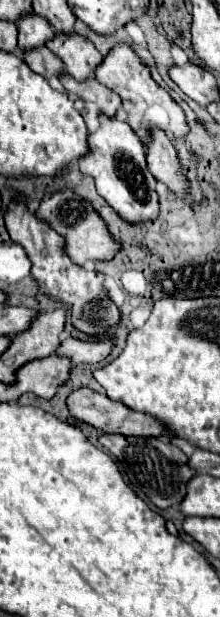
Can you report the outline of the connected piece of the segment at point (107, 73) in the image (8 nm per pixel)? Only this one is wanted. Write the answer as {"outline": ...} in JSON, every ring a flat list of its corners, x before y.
{"outline":[[117,45,109,51,109,55,103,59,101,67,97,69,97,81,105,87,109,87,113,93,117,93,123,101,123,111,127,113,125,121,129,127,135,131,135,135,141,139,141,143,149,143,151,139,151,129,157,127,167,133,171,139,183,139,189,133,189,125,185,119,185,111,177,101,169,97,169,93,159,87,151,75,149,69,141,63,141,59,133,53,129,45]]}

